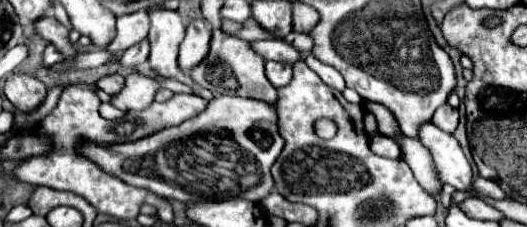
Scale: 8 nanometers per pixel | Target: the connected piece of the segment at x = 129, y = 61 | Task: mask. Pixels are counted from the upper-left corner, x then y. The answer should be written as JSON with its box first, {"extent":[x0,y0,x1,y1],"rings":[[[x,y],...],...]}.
{"extent":[121,39,149,67],"rings":[[[143,39],[143,41],[135,43],[133,47],[129,47],[129,49],[123,53],[123,57],[121,57],[121,65],[131,67],[131,65],[137,65],[137,63],[147,61],[147,57],[149,57],[149,41]]]}

